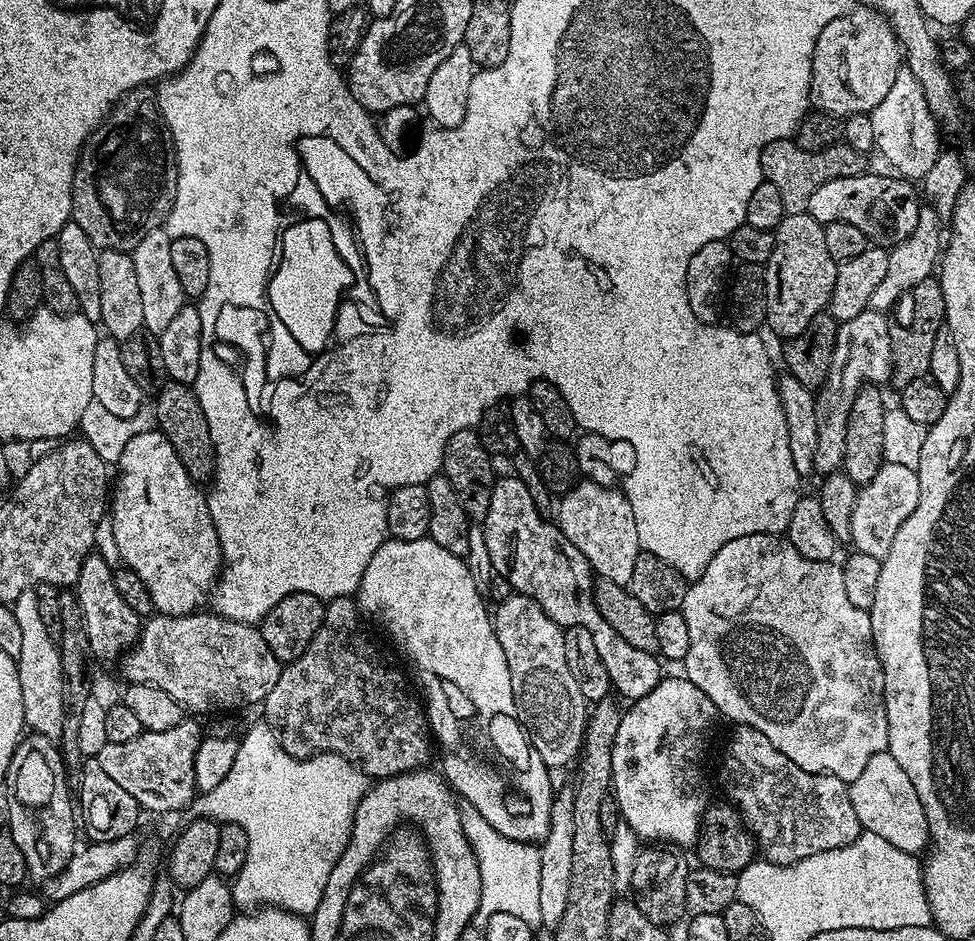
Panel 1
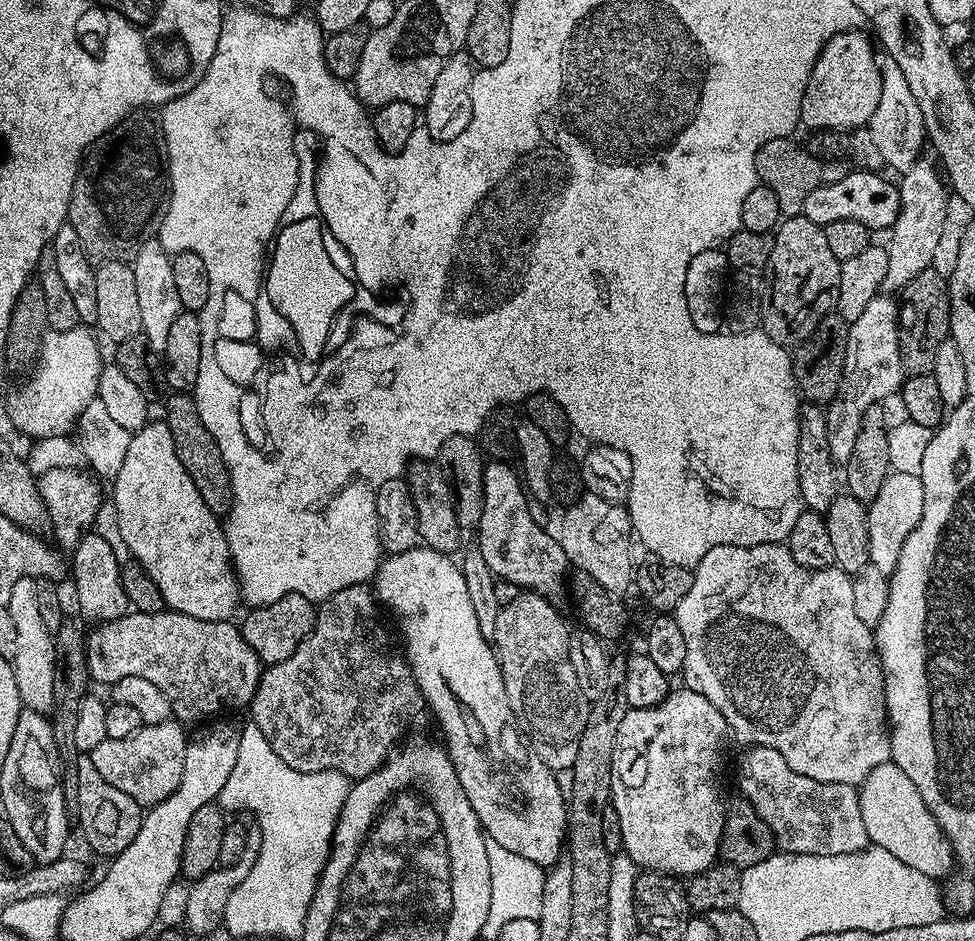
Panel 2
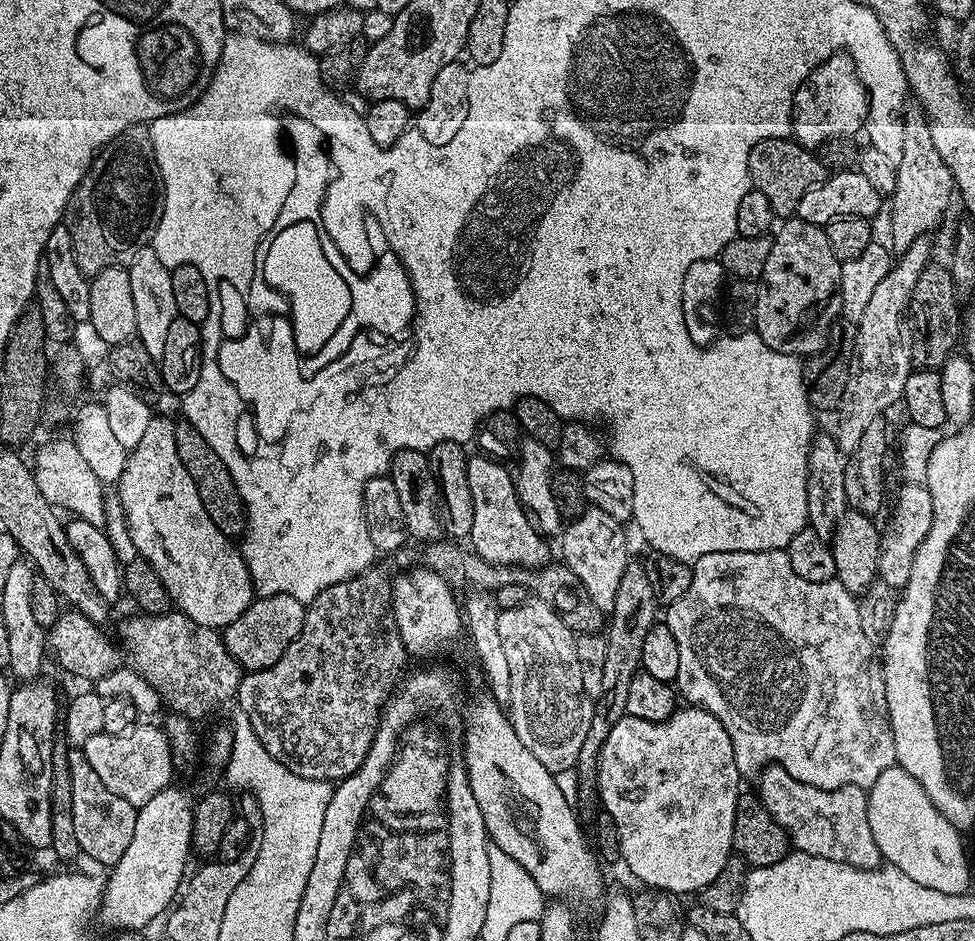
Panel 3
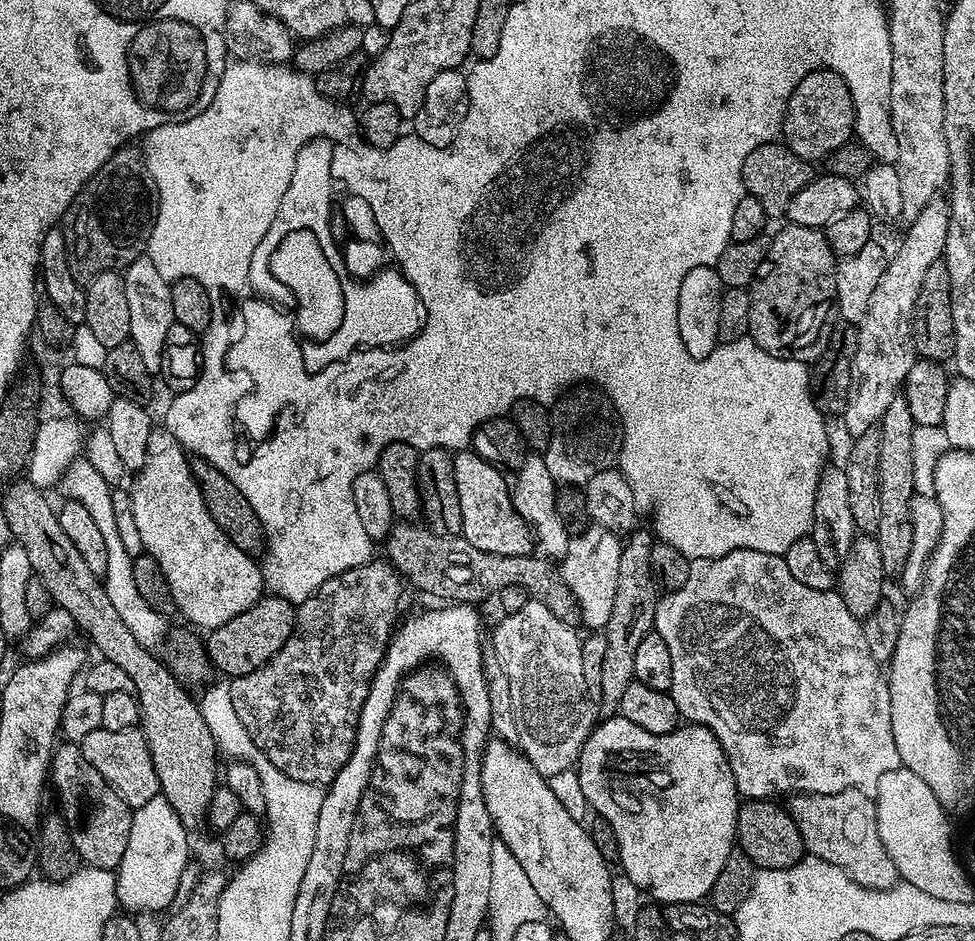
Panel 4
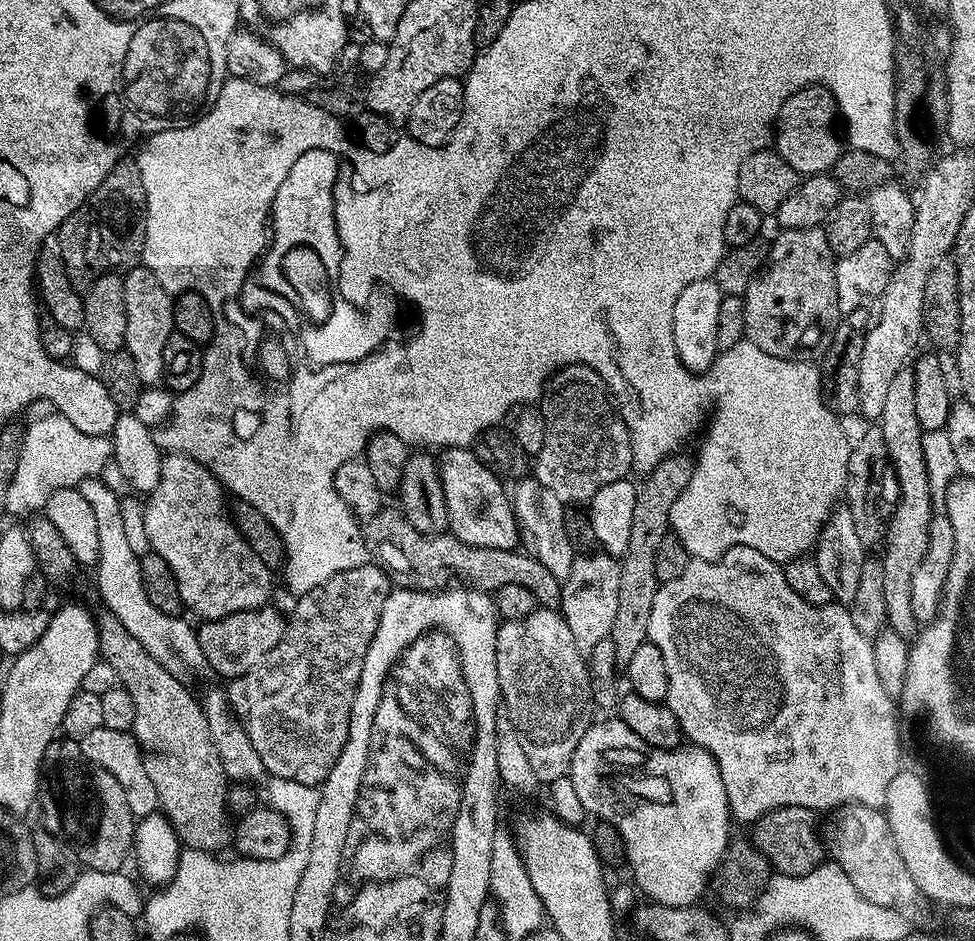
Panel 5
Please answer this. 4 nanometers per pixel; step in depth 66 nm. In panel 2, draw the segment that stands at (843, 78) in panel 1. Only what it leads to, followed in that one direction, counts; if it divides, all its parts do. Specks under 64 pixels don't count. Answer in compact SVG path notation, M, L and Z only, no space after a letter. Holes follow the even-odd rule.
M849 30L834 34L824 43L824 49L820 51L820 56L816 59L816 65L813 66L812 72L808 76L804 97L800 103L800 119L805 125L808 124L810 126L809 129L827 130L830 132L847 132L854 128L863 128L869 123L869 121L871 121L874 110L878 110L878 102L882 98L882 78L880 77L881 65L879 63L875 64L875 62L872 61L873 41L870 39L870 36L869 40L870 41L868 41L868 36L864 33L864 30Z

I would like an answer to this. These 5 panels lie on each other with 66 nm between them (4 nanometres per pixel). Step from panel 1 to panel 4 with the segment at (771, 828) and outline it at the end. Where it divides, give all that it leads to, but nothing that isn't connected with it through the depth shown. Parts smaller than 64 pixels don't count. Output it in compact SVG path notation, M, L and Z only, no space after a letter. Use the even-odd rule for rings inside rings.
M863 788L838 790L838 794L796 794L787 801L788 813L802 834L804 851L807 855L822 858L830 866L838 866L854 882L863 888L885 889L897 883L896 867L878 838L876 801Z

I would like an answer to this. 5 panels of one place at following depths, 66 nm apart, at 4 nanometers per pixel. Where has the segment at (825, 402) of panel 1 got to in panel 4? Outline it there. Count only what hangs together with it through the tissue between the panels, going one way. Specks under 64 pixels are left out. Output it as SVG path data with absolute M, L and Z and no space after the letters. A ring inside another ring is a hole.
M937 198L919 212L911 221L908 237L888 257L886 274L882 274L878 287L870 297L866 318L858 326L856 367L852 377L852 398L848 402L842 423L855 438L866 430L877 427L886 414L886 406L904 387L906 374L918 358L914 347L914 317L918 290L922 290L922 277L934 262L942 259L948 229L948 200Z

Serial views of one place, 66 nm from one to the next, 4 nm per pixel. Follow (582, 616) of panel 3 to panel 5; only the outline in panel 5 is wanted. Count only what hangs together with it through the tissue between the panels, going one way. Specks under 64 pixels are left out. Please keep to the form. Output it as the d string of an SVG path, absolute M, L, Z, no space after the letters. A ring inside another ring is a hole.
M396 506L381 507L378 514L363 521L362 531L364 545L371 563L383 568L393 585L410 588L413 592L439 592L453 582L459 582L461 585L476 589L477 592L489 594L495 594L502 586L526 586L526 590L530 590L530 594L534 594L537 605L548 606L559 597L562 591L556 577L550 574L550 570L546 570L546 566L542 566L542 562L536 559L535 555L529 554L527 551L525 551L526 553L520 552L521 550L516 548L498 550L497 548L470 546L451 534L422 534L422 530L414 530L414 526L410 526L404 513Z

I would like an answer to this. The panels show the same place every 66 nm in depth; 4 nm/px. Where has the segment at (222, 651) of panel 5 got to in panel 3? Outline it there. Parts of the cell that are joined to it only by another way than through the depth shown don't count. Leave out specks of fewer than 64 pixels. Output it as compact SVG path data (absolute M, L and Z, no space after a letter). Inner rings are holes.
M274 594L253 599L252 604L230 626L222 629L224 645L228 653L240 664L241 669L257 672L274 666L278 658L298 638L304 625L306 604L301 597L291 594Z

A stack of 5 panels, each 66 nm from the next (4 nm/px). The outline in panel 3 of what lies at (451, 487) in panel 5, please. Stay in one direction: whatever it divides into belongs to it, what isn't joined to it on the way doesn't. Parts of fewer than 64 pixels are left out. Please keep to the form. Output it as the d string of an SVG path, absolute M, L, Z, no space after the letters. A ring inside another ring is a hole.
M483 454L469 455L468 481L474 502L471 551L491 564L509 564L515 568L543 568L549 563L548 544L544 541L547 539L521 506L516 482L510 478L505 465Z

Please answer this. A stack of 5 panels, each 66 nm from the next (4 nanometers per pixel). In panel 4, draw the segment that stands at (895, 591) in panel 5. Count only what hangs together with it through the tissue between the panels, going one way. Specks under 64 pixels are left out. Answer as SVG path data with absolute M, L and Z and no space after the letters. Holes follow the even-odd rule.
M897 394L886 414L880 419L880 453L878 454L878 478L882 518L878 518L878 530L874 534L882 550L882 566L885 573L898 574L904 569L906 558L912 549L912 498L914 488L914 461L912 442L916 423L910 418L910 406L906 406L903 394Z

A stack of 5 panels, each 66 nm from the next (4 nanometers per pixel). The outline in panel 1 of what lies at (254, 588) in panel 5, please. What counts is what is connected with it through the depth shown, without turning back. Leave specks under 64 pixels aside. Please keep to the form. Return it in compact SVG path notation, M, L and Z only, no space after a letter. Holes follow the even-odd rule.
M151 430L138 433L125 444L118 461L120 477L115 477L114 491L110 496L110 517L114 537L118 542L123 567L134 570L150 590L153 609L162 616L189 616L210 593L222 571L218 530L210 518L207 495L201 485L186 474L182 458L170 446L163 432Z

